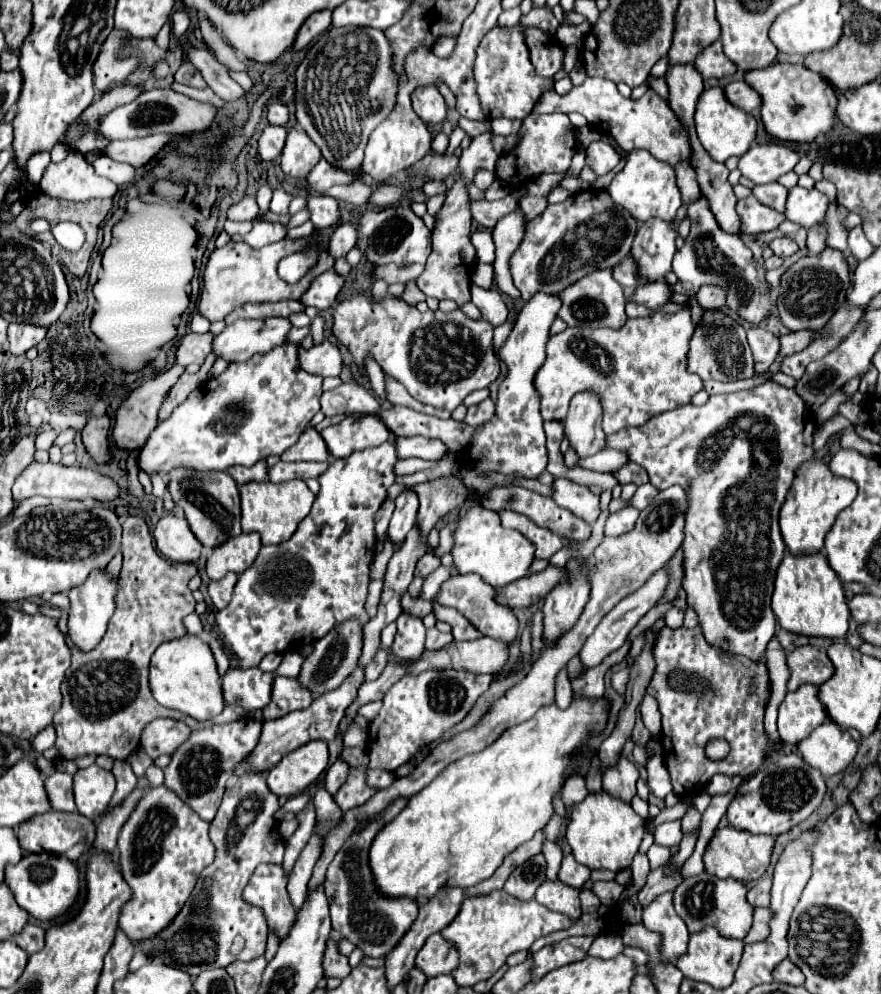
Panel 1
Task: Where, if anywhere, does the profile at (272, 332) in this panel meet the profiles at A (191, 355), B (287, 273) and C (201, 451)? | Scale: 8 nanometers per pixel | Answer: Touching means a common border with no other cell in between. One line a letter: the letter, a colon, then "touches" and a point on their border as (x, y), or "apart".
A: touches (211, 343)
B: apart
C: touches (255, 353)

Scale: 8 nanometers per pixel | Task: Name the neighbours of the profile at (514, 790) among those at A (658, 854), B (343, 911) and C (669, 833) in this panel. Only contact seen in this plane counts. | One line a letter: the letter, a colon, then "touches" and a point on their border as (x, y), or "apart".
A: apart
B: touches (371, 869)
C: apart

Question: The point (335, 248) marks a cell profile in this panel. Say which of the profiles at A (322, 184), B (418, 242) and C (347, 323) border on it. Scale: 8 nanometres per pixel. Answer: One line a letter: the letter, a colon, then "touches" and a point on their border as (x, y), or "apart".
A: apart
B: touches (355, 232)
C: apart

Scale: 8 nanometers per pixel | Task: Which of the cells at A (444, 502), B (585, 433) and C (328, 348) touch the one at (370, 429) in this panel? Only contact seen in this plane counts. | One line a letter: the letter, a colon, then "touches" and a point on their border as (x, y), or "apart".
A: apart
B: apart
C: apart

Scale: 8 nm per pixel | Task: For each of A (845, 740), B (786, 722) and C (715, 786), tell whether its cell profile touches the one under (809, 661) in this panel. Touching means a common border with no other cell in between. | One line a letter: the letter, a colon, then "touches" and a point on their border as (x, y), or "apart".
A: apart
B: touches (803, 685)
C: apart

